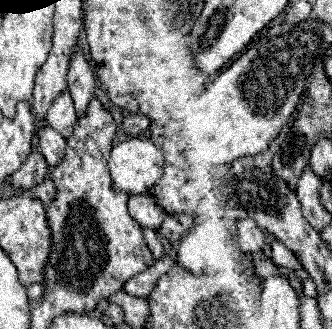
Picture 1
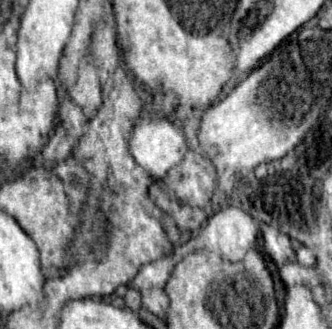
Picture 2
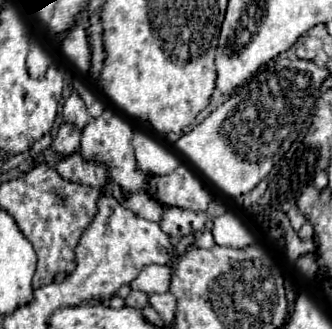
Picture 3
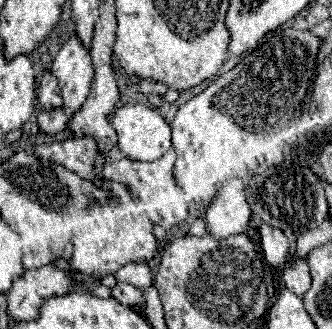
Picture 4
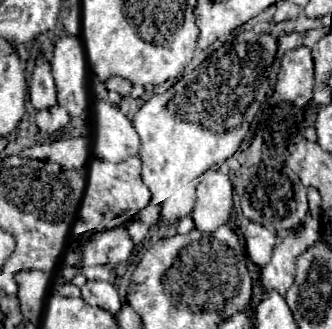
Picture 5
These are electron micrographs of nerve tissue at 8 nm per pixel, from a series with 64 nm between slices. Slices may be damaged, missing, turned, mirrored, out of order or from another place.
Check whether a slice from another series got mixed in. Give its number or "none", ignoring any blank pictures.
none

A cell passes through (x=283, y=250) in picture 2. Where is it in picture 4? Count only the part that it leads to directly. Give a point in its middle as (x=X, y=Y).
(x=275, y=246)

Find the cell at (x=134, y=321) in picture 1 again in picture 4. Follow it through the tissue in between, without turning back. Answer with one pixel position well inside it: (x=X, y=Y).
(x=155, y=315)

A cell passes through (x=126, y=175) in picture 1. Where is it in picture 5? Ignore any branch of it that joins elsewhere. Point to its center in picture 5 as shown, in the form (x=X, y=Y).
(x=106, y=134)

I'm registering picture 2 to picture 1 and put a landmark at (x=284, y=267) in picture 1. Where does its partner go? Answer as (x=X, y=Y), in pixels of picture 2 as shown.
(x=306, y=272)

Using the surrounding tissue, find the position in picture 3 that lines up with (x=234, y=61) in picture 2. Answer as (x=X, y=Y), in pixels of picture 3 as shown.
(x=210, y=89)

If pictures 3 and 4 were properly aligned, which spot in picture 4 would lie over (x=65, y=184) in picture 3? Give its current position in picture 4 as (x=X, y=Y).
(x=45, y=175)

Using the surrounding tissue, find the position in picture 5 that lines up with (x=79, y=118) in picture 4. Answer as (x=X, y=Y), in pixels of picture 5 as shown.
(x=79, y=124)

